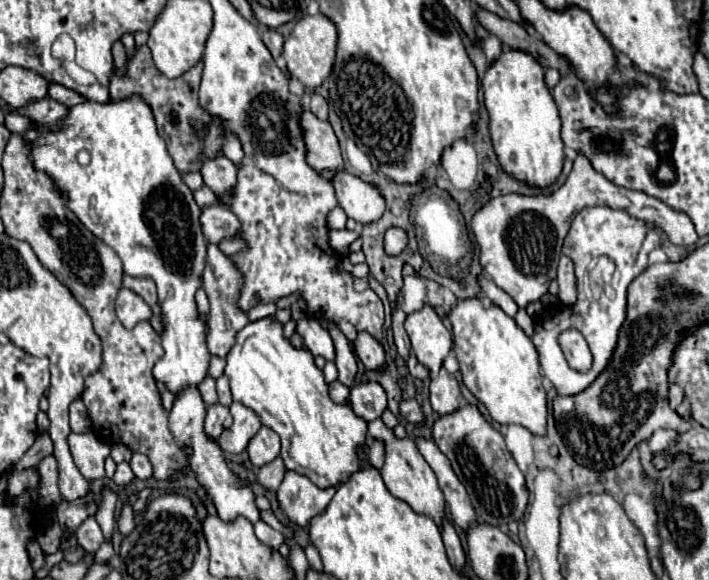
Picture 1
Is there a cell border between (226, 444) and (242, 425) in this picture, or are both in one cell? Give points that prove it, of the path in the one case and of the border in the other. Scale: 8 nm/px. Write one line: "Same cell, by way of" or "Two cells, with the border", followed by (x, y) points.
Same cell, by way of (236, 437)

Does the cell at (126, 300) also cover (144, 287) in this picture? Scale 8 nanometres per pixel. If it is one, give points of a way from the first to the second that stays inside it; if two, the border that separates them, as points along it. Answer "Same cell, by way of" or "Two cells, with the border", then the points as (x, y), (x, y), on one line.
Two cells, with the border (122, 287), (138, 293), (145, 300), (145, 303), (149, 304), (154, 316)

